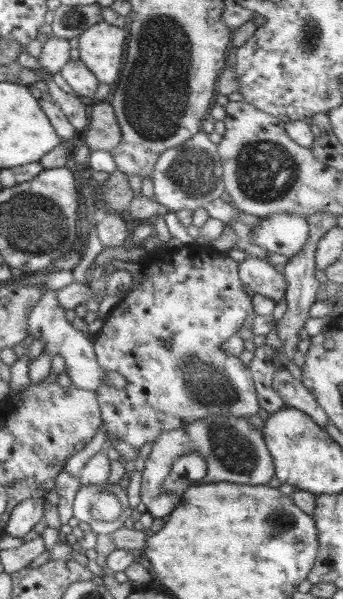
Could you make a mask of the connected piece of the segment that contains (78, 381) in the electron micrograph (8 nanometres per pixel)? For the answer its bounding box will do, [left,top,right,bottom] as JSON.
[26,290,128,391]

